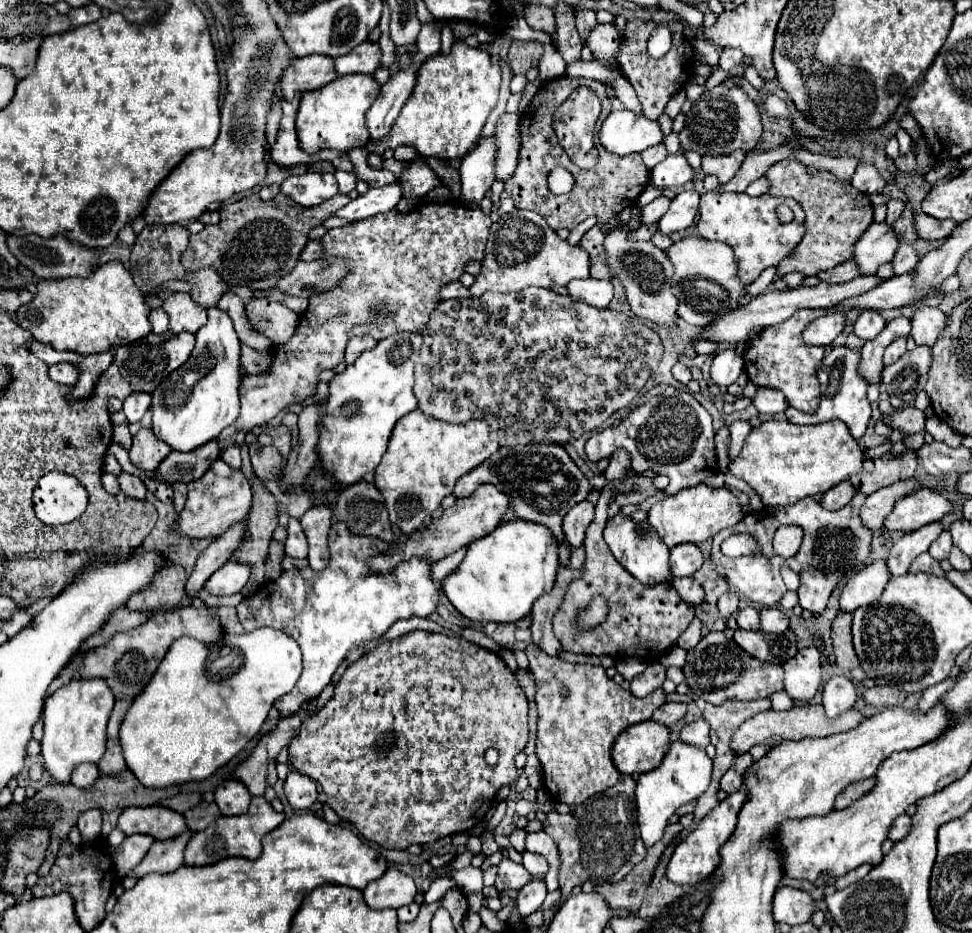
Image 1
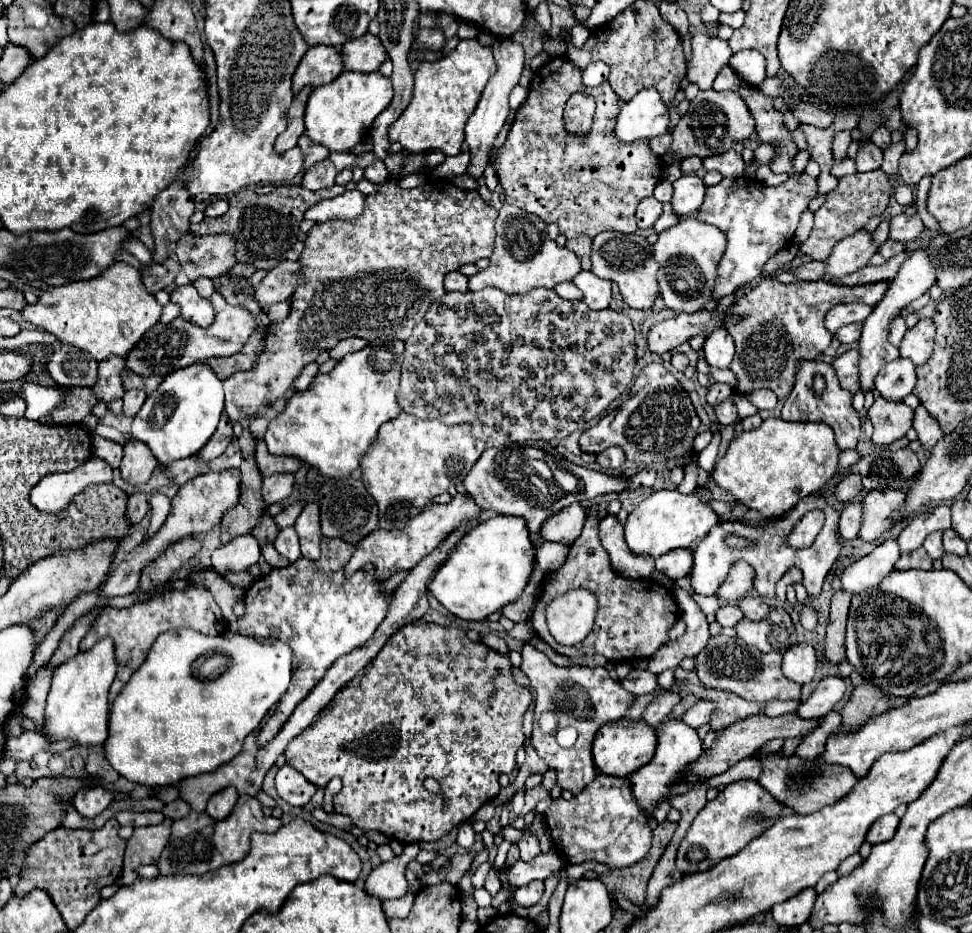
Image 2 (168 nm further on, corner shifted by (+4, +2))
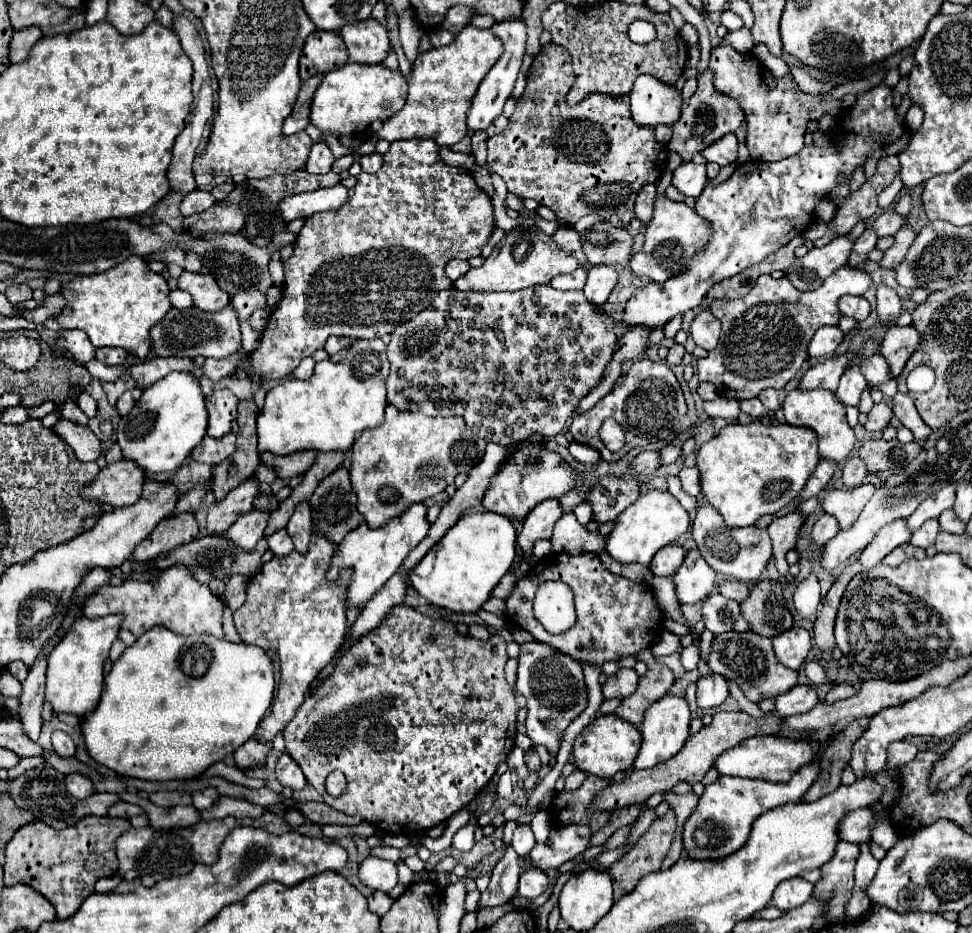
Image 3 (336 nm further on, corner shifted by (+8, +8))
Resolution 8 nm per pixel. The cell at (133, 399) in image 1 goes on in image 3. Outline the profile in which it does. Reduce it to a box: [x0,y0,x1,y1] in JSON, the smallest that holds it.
[117,388,141,416]

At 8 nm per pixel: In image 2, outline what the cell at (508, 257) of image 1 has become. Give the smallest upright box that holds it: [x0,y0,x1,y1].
[469,202,581,294]

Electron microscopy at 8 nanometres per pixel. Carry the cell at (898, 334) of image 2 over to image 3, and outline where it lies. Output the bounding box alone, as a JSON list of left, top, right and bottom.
[877,286,901,326]

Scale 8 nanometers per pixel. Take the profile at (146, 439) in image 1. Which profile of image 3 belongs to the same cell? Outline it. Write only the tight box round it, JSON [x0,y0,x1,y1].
[81,458,145,506]

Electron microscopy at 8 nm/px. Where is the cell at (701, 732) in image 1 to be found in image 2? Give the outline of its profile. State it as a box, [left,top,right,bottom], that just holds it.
[683,700,715,728]

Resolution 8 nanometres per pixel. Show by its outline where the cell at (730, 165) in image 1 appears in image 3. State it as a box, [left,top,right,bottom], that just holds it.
[703,134,737,166]

